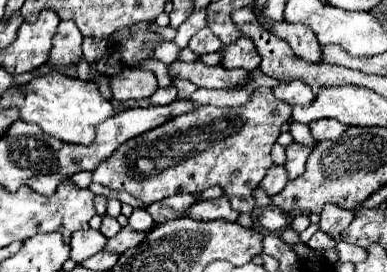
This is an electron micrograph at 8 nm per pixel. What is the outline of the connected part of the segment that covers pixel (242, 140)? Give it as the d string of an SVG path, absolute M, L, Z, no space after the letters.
M257 87L245 105L225 107L223 111L187 111L135 139L129 139L95 169L95 177L97 183L113 191L123 189L145 205L177 193L201 193L213 185L219 185L225 189L225 195L237 213L251 213L255 207L251 191L261 183L267 167L271 167L271 147L279 137L281 125L289 119L291 107L287 107L287 103L279 103L269 87Z

